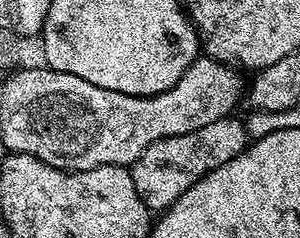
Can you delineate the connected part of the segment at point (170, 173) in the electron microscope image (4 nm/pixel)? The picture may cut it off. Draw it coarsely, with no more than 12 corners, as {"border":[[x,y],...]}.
{"border":[[234,115],[154,141],[129,166],[164,211],[246,150]]}

